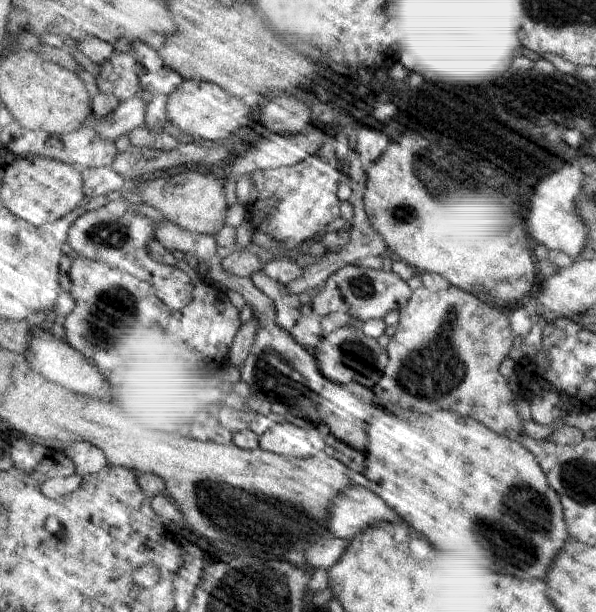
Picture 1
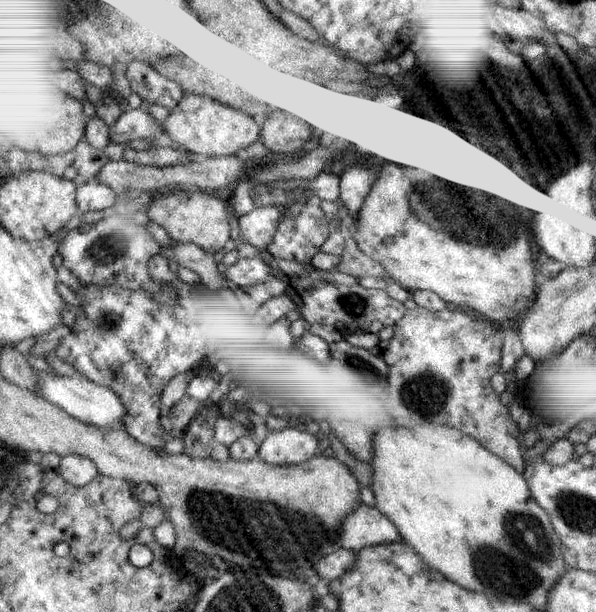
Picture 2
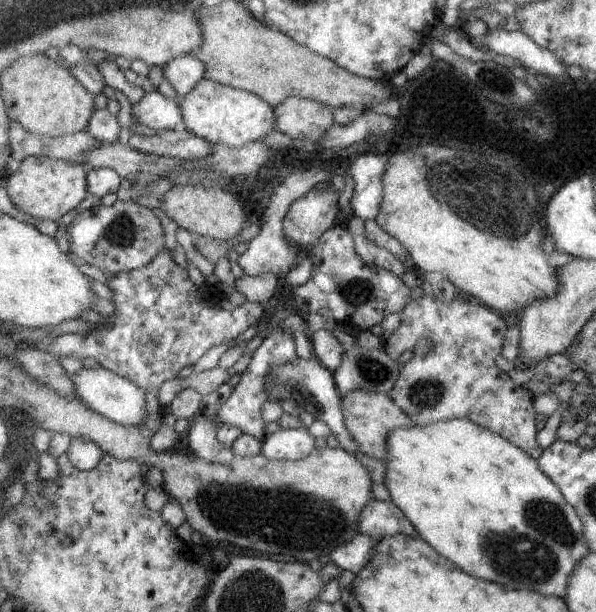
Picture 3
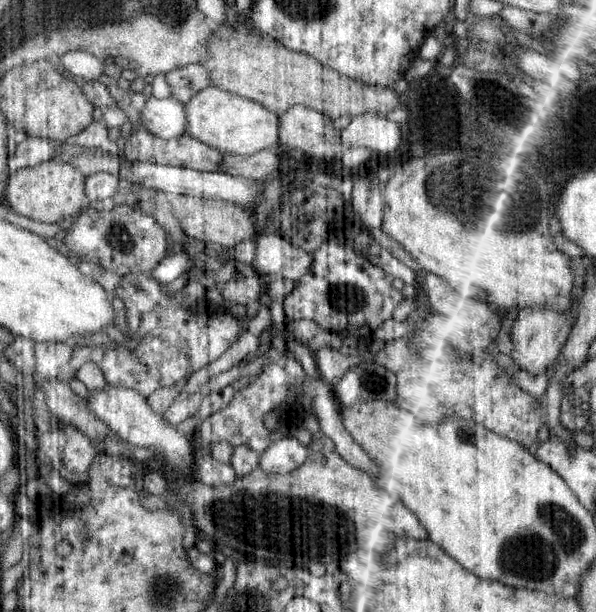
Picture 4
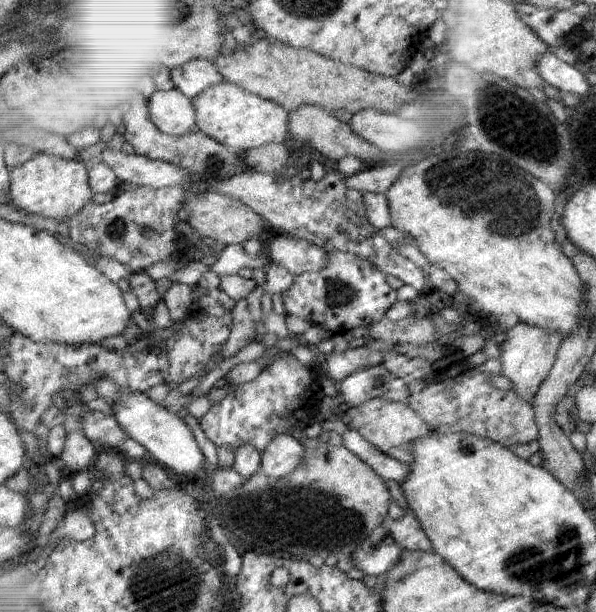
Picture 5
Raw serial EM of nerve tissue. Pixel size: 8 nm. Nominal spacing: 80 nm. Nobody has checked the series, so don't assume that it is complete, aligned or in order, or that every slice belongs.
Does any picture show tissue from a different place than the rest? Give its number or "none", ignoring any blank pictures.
none

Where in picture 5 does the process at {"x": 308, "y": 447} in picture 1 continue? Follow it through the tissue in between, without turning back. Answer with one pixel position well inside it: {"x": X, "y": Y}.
{"x": 284, "y": 457}

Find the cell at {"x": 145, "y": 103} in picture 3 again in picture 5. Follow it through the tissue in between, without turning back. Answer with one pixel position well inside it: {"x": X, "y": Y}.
{"x": 174, "y": 113}

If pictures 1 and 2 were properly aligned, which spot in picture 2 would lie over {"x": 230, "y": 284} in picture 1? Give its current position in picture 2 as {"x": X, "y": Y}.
{"x": 226, "y": 293}

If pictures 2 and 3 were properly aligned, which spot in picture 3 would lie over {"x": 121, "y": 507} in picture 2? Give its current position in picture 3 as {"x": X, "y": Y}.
{"x": 127, "y": 494}

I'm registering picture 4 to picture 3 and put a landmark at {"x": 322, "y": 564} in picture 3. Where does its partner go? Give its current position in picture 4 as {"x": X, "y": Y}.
{"x": 320, "y": 570}

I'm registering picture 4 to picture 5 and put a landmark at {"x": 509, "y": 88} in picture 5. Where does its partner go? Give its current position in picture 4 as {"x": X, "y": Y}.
{"x": 507, "y": 94}

